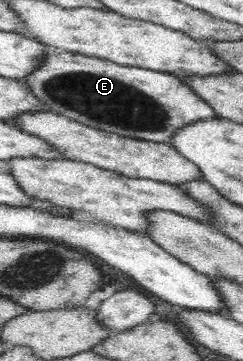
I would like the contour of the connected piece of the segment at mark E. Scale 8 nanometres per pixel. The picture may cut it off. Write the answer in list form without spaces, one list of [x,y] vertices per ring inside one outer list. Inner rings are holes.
[[[57,53],[47,55],[41,65],[29,73],[23,81],[26,86],[51,111],[64,115],[73,121],[107,131],[117,135],[143,139],[157,143],[167,143],[171,137],[185,125],[197,123],[201,119],[217,119],[217,112],[205,100],[201,99],[181,79],[167,72],[153,71],[135,66],[119,65],[108,59],[96,58],[91,55],[77,53]]]

